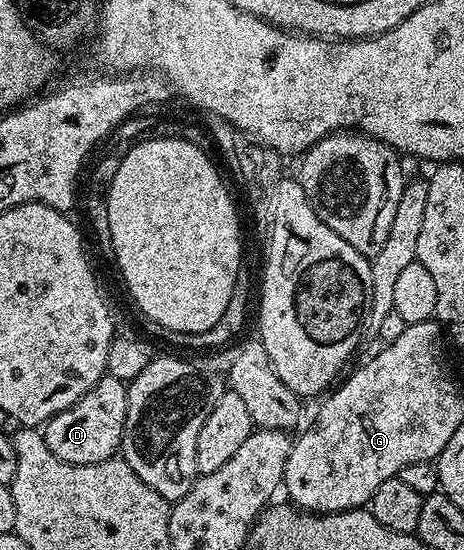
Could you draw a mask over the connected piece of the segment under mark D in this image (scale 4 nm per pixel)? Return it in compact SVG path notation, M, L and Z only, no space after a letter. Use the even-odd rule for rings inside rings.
M104 376L88 393L81 395L65 411L53 415L42 426L41 432L49 451L65 463L88 465L101 463L120 452L125 431L127 410L127 385L116 377Z

